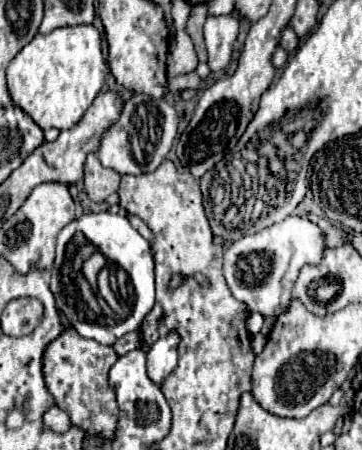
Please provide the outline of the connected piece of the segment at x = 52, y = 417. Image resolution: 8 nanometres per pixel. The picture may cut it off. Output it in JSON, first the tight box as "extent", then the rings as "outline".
{"extent":[43,406,71,432],"outline":[[[51,406],[43,414],[43,426],[53,430],[53,432],[67,432],[71,428],[71,420],[69,420],[69,416],[61,408]]]}

